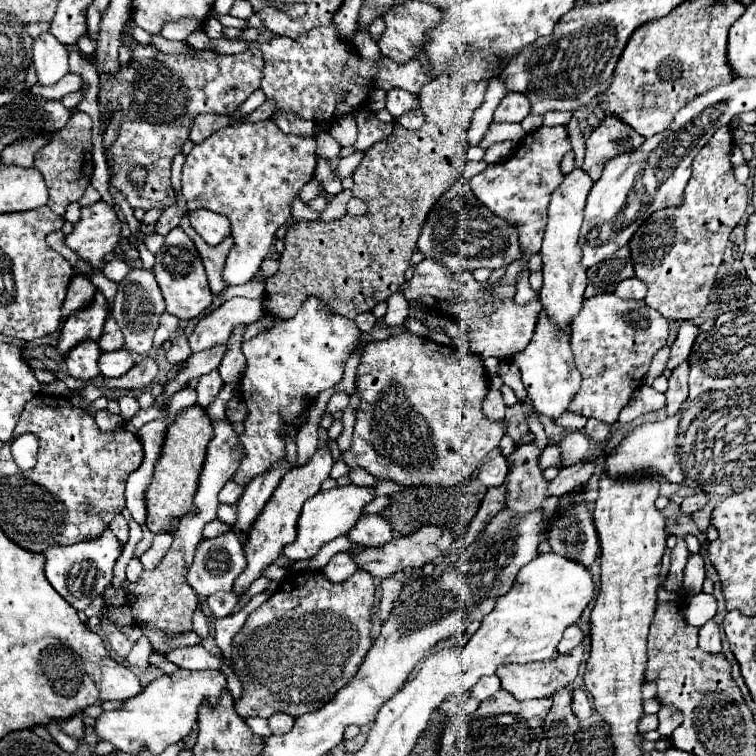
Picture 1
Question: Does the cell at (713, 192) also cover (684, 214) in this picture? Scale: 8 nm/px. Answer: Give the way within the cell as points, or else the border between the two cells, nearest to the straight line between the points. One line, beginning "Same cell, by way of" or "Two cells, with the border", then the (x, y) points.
Same cell, by way of (700, 208)

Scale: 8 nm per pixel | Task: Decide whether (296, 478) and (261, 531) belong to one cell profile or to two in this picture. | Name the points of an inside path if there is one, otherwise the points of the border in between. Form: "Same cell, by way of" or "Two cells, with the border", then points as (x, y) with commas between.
Same cell, by way of (293, 494)

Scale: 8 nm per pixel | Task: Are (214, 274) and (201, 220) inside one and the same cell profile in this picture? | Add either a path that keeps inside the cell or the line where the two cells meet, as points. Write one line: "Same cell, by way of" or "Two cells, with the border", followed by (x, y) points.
Two cells, with the border (189, 211), (188, 218), (190, 224), (210, 246), (217, 246), (220, 242), (224, 241), (224, 238), (231, 235)

